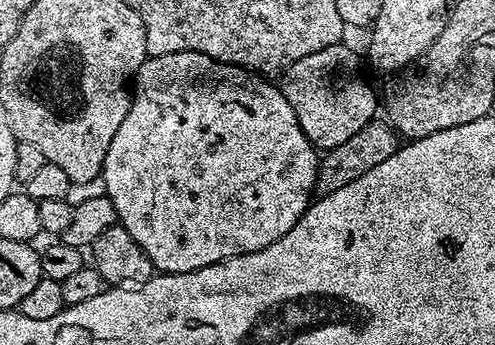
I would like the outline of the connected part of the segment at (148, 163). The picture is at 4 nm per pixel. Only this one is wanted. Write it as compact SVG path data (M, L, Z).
M187 51L153 55L144 60L136 72L126 117L122 125L118 125L118 133L114 133L114 141L110 141L110 149L106 149L102 174L106 181L106 195L114 205L119 226L124 227L126 233L130 233L134 241L138 241L138 245L142 245L142 253L150 257L152 266L157 272L177 275L206 269L206 265L214 265L230 257L266 249L266 245L274 245L278 237L290 233L290 229L294 229L308 204L313 202L317 162L317 148L312 146L306 133L302 133L302 125L298 125L298 117L294 117L294 109L290 109L290 101L286 101L286 97L275 82L272 83L255 71L247 71L244 67L219 63L202 53Z

